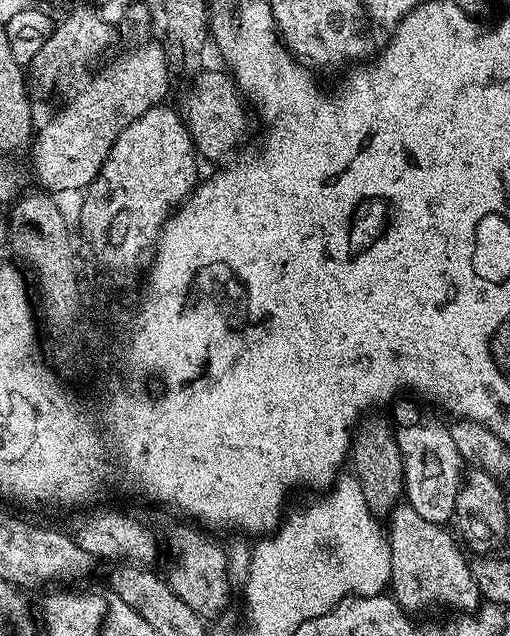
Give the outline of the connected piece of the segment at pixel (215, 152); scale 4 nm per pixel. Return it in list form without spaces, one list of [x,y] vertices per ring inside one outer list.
[[[210,68],[195,78],[180,110],[201,159],[225,161],[231,155],[230,147],[240,143],[246,132],[246,108],[237,83],[225,71]]]

